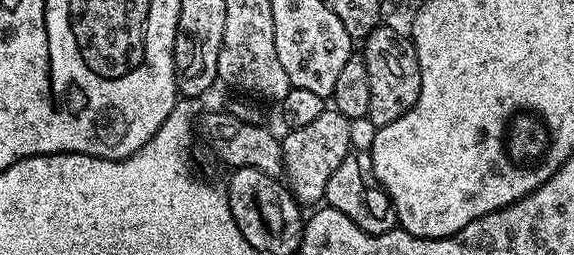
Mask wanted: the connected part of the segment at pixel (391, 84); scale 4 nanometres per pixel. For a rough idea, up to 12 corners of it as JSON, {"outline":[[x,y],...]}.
{"outline":[[387,23],[362,45],[378,127],[406,115],[420,94],[411,36]]}

